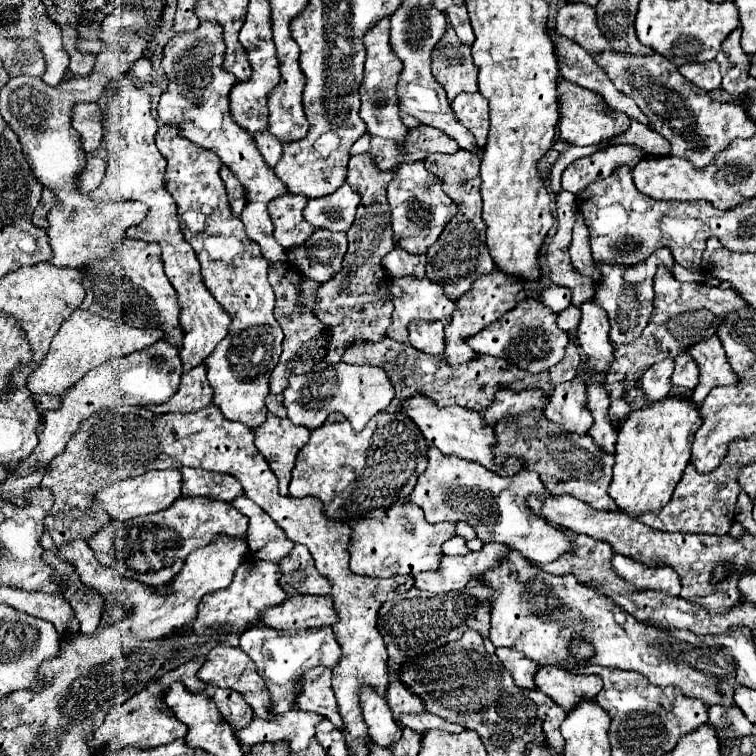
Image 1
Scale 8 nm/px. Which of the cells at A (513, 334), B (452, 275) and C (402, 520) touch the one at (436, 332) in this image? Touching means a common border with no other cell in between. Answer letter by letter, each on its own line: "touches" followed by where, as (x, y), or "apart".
A: apart
B: apart
C: apart

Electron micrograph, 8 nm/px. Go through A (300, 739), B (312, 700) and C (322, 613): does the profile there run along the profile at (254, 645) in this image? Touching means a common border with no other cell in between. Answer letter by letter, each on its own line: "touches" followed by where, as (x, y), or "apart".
A: touches (286, 712)
B: touches (311, 669)
C: touches (293, 630)

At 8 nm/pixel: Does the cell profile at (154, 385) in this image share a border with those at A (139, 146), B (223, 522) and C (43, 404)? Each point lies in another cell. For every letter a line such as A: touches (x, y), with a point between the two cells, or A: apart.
A: touches (181, 360)
B: apart
C: touches (54, 408)

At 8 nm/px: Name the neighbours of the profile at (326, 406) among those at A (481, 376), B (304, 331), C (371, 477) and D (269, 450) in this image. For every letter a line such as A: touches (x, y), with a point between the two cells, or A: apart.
A: touches (381, 370)
B: touches (288, 384)
C: touches (348, 421)
D: touches (297, 424)

